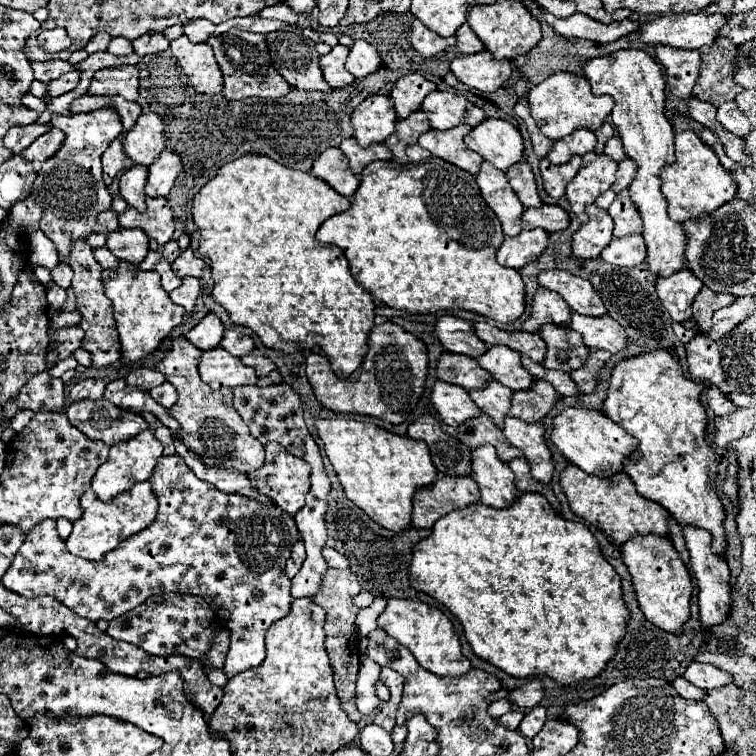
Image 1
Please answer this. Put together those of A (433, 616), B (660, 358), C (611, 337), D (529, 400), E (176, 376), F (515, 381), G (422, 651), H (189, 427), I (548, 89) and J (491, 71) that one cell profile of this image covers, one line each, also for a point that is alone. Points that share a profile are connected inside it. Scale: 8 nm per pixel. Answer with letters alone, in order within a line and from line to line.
A G
B
C
D
E H
F
I
J

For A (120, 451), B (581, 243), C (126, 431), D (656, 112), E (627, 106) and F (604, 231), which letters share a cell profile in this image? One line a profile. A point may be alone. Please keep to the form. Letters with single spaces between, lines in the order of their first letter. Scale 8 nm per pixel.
A
B F
C
D E

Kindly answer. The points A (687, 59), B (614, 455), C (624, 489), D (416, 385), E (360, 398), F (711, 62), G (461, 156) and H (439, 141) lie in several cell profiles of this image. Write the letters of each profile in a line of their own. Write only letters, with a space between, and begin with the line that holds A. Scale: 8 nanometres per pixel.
A
B
C
D E
F
G H

